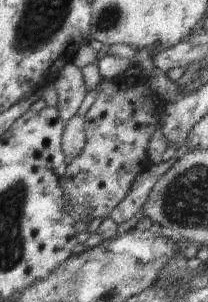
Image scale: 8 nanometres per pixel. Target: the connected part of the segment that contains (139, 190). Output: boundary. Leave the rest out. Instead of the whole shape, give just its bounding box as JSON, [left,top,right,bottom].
[108,158,177,225]

